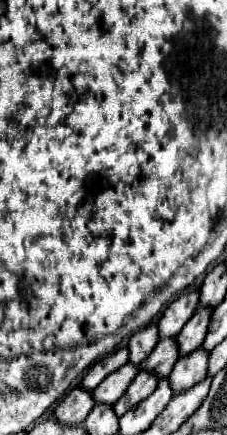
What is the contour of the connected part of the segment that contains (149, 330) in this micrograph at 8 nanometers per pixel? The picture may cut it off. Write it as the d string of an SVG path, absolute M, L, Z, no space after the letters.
M149 324L145 330L137 330L131 338L129 338L129 362L133 364L141 364L157 346L159 342L159 332L155 324Z

